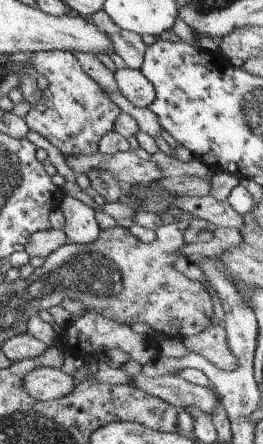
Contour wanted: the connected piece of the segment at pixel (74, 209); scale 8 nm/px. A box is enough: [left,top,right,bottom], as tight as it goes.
[57,194,99,244]

